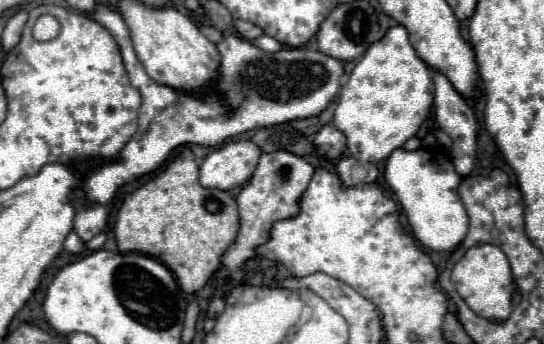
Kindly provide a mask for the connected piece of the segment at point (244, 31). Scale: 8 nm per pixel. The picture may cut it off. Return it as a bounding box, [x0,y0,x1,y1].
[234,20,264,40]

